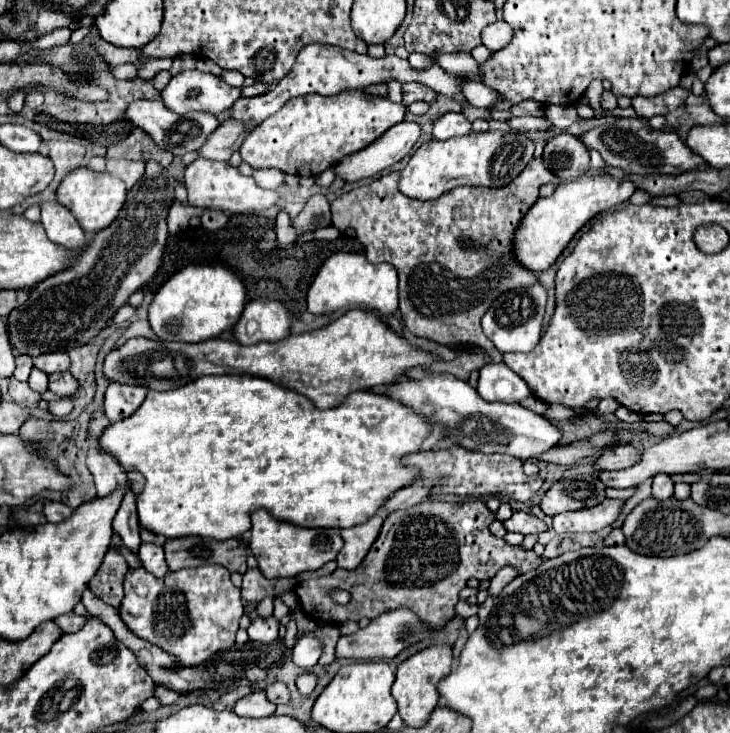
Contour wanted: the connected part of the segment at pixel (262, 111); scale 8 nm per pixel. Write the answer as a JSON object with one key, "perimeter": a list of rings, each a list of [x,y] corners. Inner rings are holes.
{"perimeter":[[[309,44],[299,52],[297,62],[295,62],[289,76],[285,76],[281,82],[277,82],[275,88],[271,92],[263,94],[263,96],[237,100],[237,104],[231,108],[231,118],[243,120],[245,124],[249,124],[249,122],[261,124],[265,118],[275,114],[287,100],[291,100],[295,96],[305,96],[305,94],[311,94],[311,92],[317,92],[321,96],[333,96],[333,94],[339,94],[347,88],[365,88],[369,84],[379,84],[379,82],[389,82],[389,80],[397,80],[401,84],[419,82],[419,84],[425,84],[425,86],[433,88],[437,94],[443,94],[443,96],[447,96],[455,102],[461,102],[461,104],[465,102],[465,96],[461,94],[461,88],[467,82],[467,78],[447,74],[437,64],[425,66],[423,70],[415,70],[407,60],[403,60],[399,56],[383,56],[383,58],[375,60],[367,54],[349,52],[349,50],[343,50],[343,48],[337,48],[337,46]]]}

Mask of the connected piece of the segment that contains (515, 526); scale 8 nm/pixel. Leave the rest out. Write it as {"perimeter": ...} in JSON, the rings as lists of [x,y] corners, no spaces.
{"perimeter":[[[513,512],[513,516],[507,522],[503,522],[503,524],[505,524],[505,528],[509,532],[521,532],[525,536],[527,534],[541,534],[541,532],[547,530],[545,522],[539,520],[539,518],[535,518],[529,512]]]}

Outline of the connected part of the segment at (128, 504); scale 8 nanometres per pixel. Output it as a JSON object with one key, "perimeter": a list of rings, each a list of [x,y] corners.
{"perimeter":[[[127,490],[121,508],[113,520],[113,530],[121,536],[123,544],[131,550],[137,552],[139,550],[139,520],[137,520],[137,508],[135,508],[135,496],[131,490]]]}

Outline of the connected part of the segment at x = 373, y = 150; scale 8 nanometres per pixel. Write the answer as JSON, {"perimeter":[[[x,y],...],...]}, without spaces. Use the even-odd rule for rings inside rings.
{"perimeter":[[[413,122],[395,124],[369,148],[355,152],[353,156],[345,156],[345,160],[339,160],[333,166],[335,176],[343,178],[345,182],[359,182],[371,178],[397,164],[403,156],[407,156],[407,152],[417,142],[419,134],[421,134],[419,124]]]}

